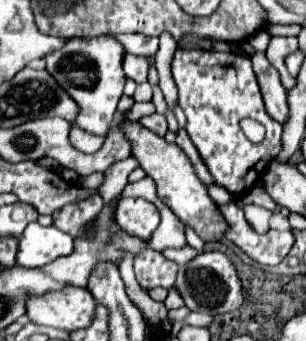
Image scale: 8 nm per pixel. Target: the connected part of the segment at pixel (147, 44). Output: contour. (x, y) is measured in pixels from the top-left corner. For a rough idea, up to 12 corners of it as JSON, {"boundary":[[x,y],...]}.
{"boundary":[[143,34],[115,38],[133,56],[149,58],[159,48],[159,38]]}

